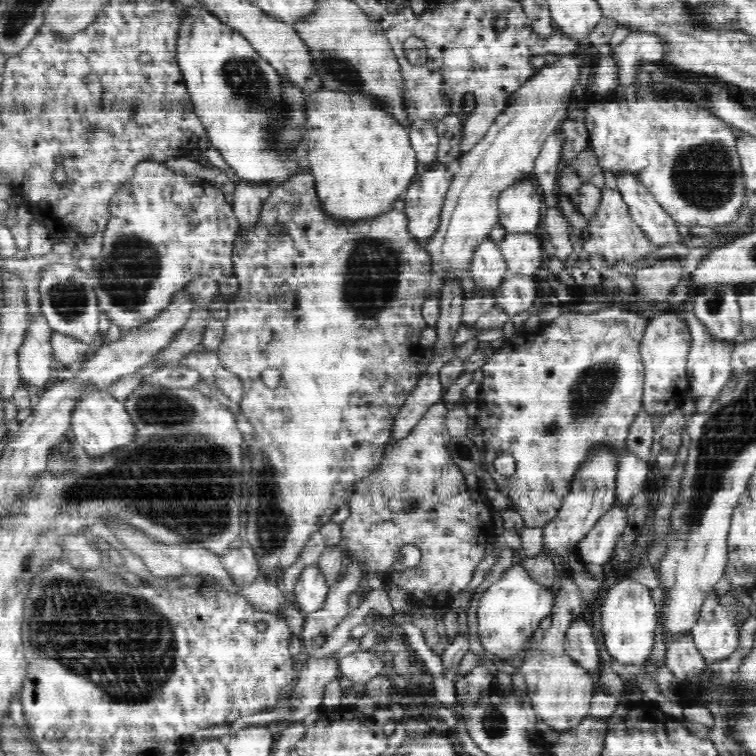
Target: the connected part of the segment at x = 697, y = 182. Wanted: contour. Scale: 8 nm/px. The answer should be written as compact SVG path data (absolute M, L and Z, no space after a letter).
M634 83L616 88L616 100L590 103L585 107L588 148L596 155L602 171L612 172L617 180L622 176L636 178L679 225L726 226L736 220L740 208L747 202L736 148L737 138L716 115L701 110L696 104L660 97L650 86Z

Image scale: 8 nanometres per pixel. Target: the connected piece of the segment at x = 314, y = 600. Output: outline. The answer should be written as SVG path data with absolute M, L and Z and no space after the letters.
M314 564L304 566L299 575L293 591L296 595L295 605L304 615L319 611L325 605L330 589L325 577Z

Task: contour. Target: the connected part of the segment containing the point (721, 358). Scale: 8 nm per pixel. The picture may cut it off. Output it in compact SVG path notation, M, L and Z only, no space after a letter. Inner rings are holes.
M691 307L681 308L682 318L687 322L692 337L691 349L688 355L688 380L690 381L691 396L697 398L718 398L722 388L728 384L728 380L732 378L732 367L730 366L731 352L726 345L718 343L709 338L708 333L704 330L704 325L700 320L696 319Z

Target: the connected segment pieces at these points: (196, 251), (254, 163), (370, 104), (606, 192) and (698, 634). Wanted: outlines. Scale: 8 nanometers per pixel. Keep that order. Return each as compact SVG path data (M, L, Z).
M143 160L137 164L132 179L113 196L109 211L102 250L93 260L92 287L98 309L108 317L110 324L117 324L123 332L156 320L168 308L174 294L189 282L202 276L220 279L234 274L232 253L240 225L231 200L202 178L178 174L163 163Z
M190 7L182 10L182 14L180 40L178 40L178 62L184 73L195 114L198 115L205 134L211 140L211 146L220 151L228 166L234 169L234 173L240 177L240 180L250 185L278 186L302 174L302 169L298 164L300 162L298 146L302 139L290 140L290 142L283 142L281 138L277 139L281 130L292 121L286 108L288 100L284 98L284 94L288 94L284 78L268 60L264 60L264 57L252 47L242 33L228 26L207 9Z
M324 88L310 96L305 102L305 108L308 108L308 114L305 114L308 116L308 172L315 179L316 196L322 211L336 222L358 223L394 210L394 204L396 208L400 207L407 188L421 171L416 151L409 139L409 129L394 121L392 116L363 94L348 95Z
M605 186L601 193L602 200L598 214L589 222L589 231L584 235L588 236L584 250L603 256L611 265L617 261L632 263L644 259L655 250L654 245L634 223L634 219L629 213L629 206L624 202L620 191Z
M712 592L706 604L702 607L700 620L692 627L690 635L694 645L706 662L712 663L723 658L728 658L739 647L739 631L742 620L754 607L749 600L745 601L742 607L734 609L732 606L723 607L718 602L719 596Z

